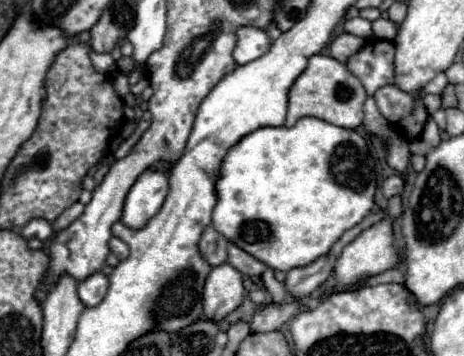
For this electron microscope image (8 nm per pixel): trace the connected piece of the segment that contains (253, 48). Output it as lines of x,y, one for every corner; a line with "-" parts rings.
242,27
238,29
238,43
234,49
234,61
238,65
246,65
270,49
270,39
264,31
256,27

